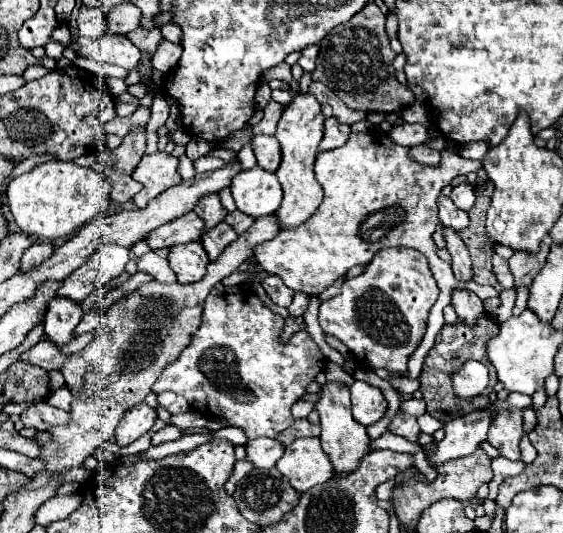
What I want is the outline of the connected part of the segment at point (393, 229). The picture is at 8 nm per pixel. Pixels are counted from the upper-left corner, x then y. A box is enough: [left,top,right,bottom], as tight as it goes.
[253,133,499,379]

